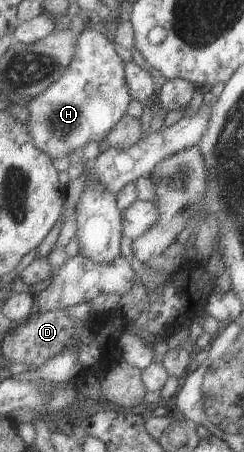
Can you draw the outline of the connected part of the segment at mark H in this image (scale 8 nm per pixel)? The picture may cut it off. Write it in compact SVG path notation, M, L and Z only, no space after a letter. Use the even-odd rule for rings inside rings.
M88 25L79 35L76 55L70 64L69 70L56 82L53 83L42 95L36 96L26 106L30 111L29 128L33 133L35 142L53 159L66 156L75 159L81 155L81 150L89 141L106 140L110 130L121 121L128 111L128 105L132 100L127 73L126 62L118 55L112 34L99 33L91 30Z

